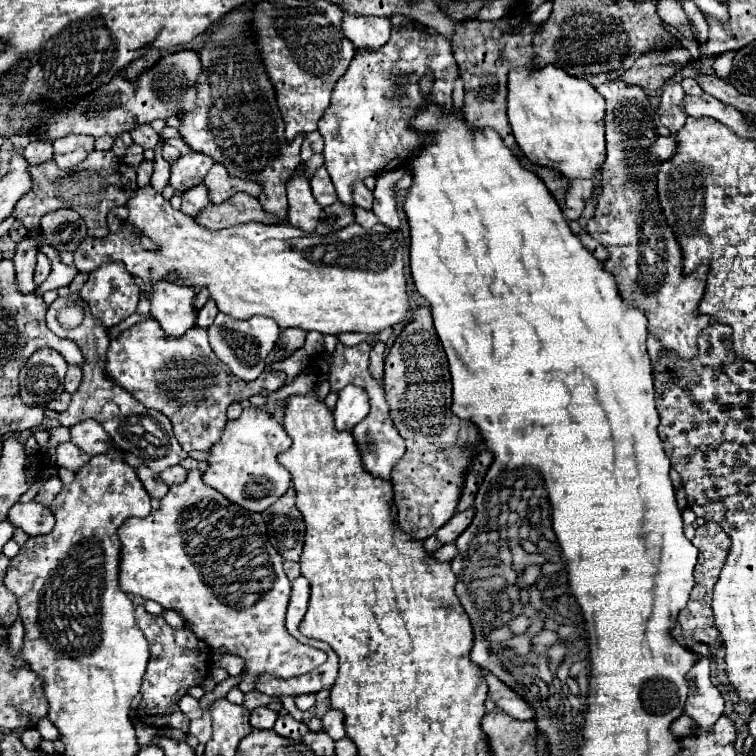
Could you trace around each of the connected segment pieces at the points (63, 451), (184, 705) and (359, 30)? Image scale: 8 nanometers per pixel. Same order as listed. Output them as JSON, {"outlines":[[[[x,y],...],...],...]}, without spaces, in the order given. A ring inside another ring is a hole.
{"outlines":[[[[72,442],[60,444],[56,448],[56,456],[58,456],[58,466],[68,468],[70,472],[78,472],[90,460],[90,456],[86,452],[80,452],[80,448],[76,448]]],[[[184,696],[178,706],[180,706],[182,714],[184,714],[188,720],[194,720],[194,718],[200,718],[200,716],[202,716],[202,708],[200,708],[198,700],[192,698],[192,696]]],[[[344,14],[342,30],[356,50],[376,50],[388,42],[392,24],[388,18]]]]}

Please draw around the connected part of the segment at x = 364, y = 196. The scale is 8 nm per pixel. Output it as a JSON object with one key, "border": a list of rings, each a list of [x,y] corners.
{"border":[[[356,182],[356,184],[354,184],[352,198],[354,198],[354,204],[356,204],[356,206],[360,206],[360,208],[364,208],[364,210],[370,210],[370,208],[372,208],[374,196],[372,196],[372,192],[370,192],[362,182]]]}

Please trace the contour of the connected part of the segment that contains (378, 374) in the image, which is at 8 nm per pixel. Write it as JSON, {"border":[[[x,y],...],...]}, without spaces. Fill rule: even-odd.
{"border":[[[376,344],[370,352],[370,374],[378,380],[378,384],[384,384],[382,382],[382,376],[384,376],[384,350],[386,350],[386,344]]]}

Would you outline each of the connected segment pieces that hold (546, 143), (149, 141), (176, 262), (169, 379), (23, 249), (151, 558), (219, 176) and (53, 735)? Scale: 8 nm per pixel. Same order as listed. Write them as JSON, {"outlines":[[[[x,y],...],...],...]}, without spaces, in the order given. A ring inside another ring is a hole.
{"outlines":[[[[548,66],[548,68],[542,68],[542,70],[534,70],[534,72],[530,72],[526,68],[514,68],[508,76],[508,120],[510,120],[510,126],[512,126],[512,132],[514,132],[514,138],[516,138],[516,144],[518,144],[520,152],[536,166],[544,166],[544,168],[552,168],[552,170],[560,172],[568,182],[572,182],[576,178],[594,178],[594,174],[602,168],[602,162],[604,162],[604,156],[606,156],[606,148],[604,148],[604,110],[606,110],[604,98],[596,92],[596,88],[592,88],[586,80],[568,76],[562,68]]],[[[140,124],[138,128],[134,128],[132,132],[132,140],[138,144],[138,146],[142,146],[142,148],[156,148],[156,144],[158,144],[158,140],[160,140],[160,136],[152,130],[152,126],[150,124]]],[[[152,186],[138,188],[126,202],[128,208],[128,226],[122,232],[110,232],[106,238],[86,236],[80,242],[80,248],[74,252],[74,266],[80,272],[92,272],[104,262],[124,262],[126,270],[140,278],[144,284],[166,280],[170,272],[176,272],[178,278],[184,280],[186,286],[200,292],[208,288],[208,298],[216,302],[218,310],[236,318],[248,320],[252,316],[268,316],[274,318],[276,324],[286,328],[302,328],[304,332],[316,330],[322,334],[342,334],[342,332],[364,332],[374,334],[388,326],[402,322],[408,314],[408,294],[404,280],[404,262],[402,252],[396,250],[396,230],[386,228],[384,224],[376,224],[370,230],[360,228],[358,224],[350,224],[344,230],[330,236],[312,236],[281,222],[262,224],[249,222],[236,224],[224,230],[210,230],[196,224],[190,216],[180,210],[174,210],[170,202],[156,192]],[[140,236],[148,236],[158,250],[144,250],[140,244]]],[[[142,320],[124,330],[118,338],[110,340],[106,356],[106,376],[110,376],[144,406],[156,408],[168,416],[174,426],[174,434],[186,452],[208,452],[208,448],[220,438],[228,420],[226,408],[232,402],[246,400],[254,394],[268,396],[286,382],[284,372],[272,370],[262,372],[254,382],[232,380],[222,386],[222,364],[208,344],[206,330],[198,326],[190,328],[184,336],[174,338],[166,336],[156,320]]],[[[28,236],[16,244],[16,254],[14,254],[14,266],[16,266],[16,282],[24,294],[36,292],[36,284],[32,280],[34,276],[34,266],[36,266],[36,242]]],[[[190,470],[182,484],[170,486],[170,492],[160,500],[160,506],[146,518],[128,518],[118,528],[120,548],[120,588],[126,594],[142,596],[158,602],[162,608],[178,612],[186,626],[200,636],[212,650],[226,648],[244,660],[244,678],[238,684],[242,692],[254,690],[260,674],[276,674],[280,678],[302,676],[326,662],[326,652],[300,644],[288,636],[284,626],[286,604],[290,596],[290,580],[282,570],[282,556],[272,548],[262,514],[244,510],[220,492],[206,486],[200,470]]],[[[214,164],[208,170],[208,176],[204,178],[204,186],[208,188],[208,196],[210,196],[212,204],[222,204],[224,200],[228,200],[230,196],[234,196],[238,192],[246,192],[250,196],[258,196],[260,194],[260,184],[248,182],[248,180],[230,178],[222,164]]],[[[42,718],[36,728],[40,730],[40,734],[42,734],[44,740],[52,740],[52,742],[60,740],[60,730],[56,730],[56,726],[48,718]]]]}

